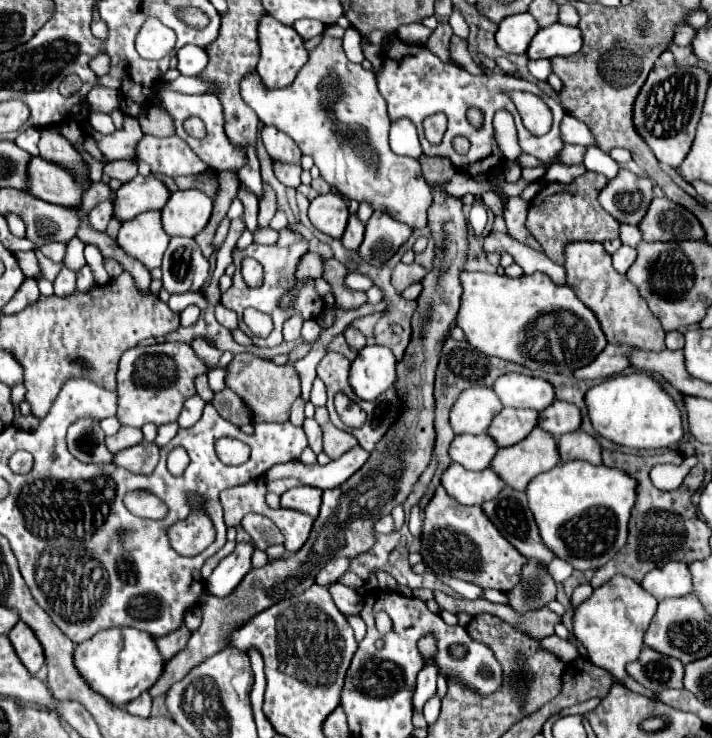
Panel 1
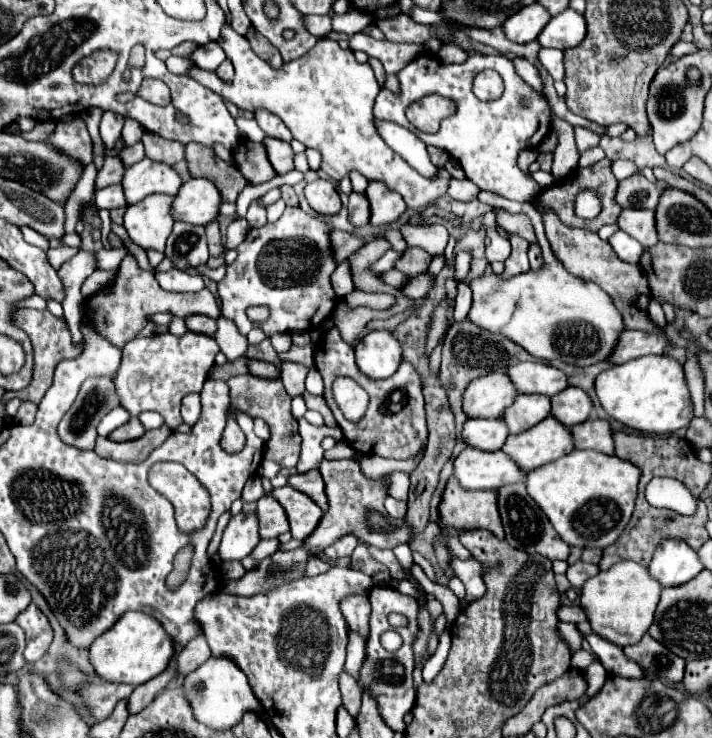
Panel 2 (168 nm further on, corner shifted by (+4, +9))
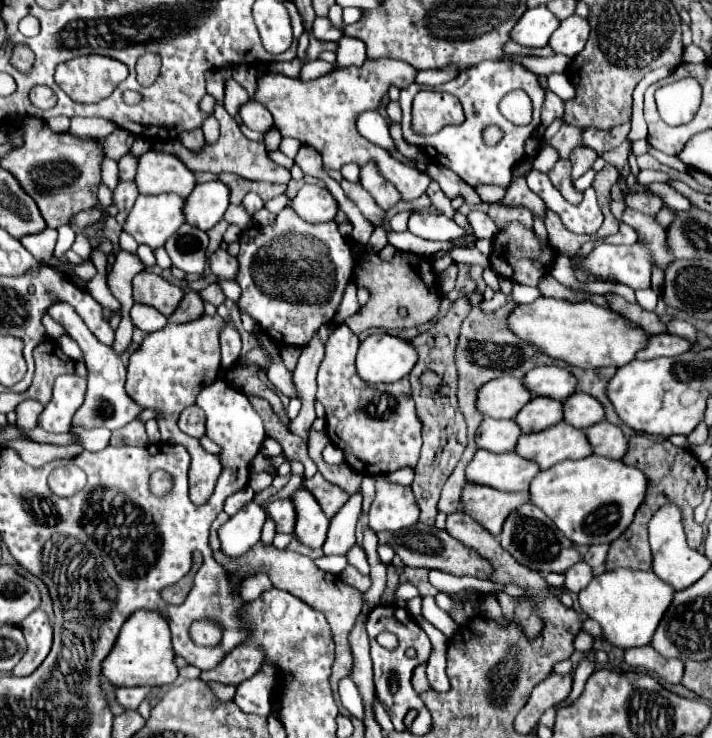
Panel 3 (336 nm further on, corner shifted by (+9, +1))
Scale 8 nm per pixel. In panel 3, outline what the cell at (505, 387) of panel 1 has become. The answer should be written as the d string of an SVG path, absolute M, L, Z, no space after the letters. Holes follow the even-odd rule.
M535 367L523 377L523 383L533 397L565 401L571 393L575 393L575 377L563 367Z

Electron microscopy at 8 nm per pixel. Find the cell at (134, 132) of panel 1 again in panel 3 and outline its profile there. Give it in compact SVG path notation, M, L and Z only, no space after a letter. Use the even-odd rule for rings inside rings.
M47 228L41 235L27 235L21 239L23 247L39 261L49 263L49 259L53 257L53 249L57 243L57 231L55 229Z

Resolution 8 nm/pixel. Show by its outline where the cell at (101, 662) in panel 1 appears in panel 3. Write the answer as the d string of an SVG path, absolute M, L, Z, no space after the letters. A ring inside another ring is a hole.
M135 611L123 623L109 657L101 663L101 675L115 687L171 685L177 679L177 667L173 663L173 647L167 621L155 611Z

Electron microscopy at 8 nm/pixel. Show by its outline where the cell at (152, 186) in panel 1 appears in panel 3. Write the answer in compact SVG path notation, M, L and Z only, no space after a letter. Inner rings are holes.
M147 151L139 157L135 185L141 195L177 193L187 197L195 187L195 177L177 157Z

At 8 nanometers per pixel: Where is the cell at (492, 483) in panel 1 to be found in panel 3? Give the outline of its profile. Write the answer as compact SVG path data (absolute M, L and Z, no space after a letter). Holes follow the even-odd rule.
M477 451L465 469L467 481L475 485L487 485L507 493L527 493L531 479L539 473L531 461L517 453L487 453Z

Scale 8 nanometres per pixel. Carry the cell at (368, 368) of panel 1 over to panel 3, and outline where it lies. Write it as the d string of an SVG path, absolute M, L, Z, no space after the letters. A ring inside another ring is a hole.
M375 333L361 341L357 351L357 375L365 383L393 383L409 375L417 353L409 341L389 333Z

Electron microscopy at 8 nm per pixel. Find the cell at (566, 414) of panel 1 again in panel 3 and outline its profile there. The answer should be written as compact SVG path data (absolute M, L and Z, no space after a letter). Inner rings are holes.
M573 393L563 401L563 421L575 429L587 429L603 421L603 407L587 393Z

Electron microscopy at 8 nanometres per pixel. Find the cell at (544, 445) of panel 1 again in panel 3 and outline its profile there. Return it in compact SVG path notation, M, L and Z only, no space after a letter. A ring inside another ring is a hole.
M561 421L549 429L521 435L515 453L535 461L539 469L549 469L565 459L583 459L591 455L591 447L581 429L573 429Z

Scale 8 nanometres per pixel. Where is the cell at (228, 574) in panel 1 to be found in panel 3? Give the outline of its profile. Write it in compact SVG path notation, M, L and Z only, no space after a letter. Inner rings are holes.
M255 501L247 503L239 513L235 513L225 525L219 527L221 551L227 557L241 557L251 551L255 543L259 543L261 529L267 521L265 509Z

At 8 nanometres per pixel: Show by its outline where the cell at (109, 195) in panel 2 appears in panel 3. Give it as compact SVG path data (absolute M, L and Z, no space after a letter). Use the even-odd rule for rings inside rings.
M123 181L123 183L119 183L119 185L115 187L115 191L113 191L113 205L119 209L119 213L117 213L115 219L117 219L121 225L123 225L125 217L127 217L127 213L131 211L137 195L139 195L139 193L135 193L135 183L133 183L133 181Z

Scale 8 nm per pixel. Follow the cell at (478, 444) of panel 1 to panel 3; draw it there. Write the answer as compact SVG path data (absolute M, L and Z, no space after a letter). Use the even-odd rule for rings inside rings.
M485 417L475 433L475 443L479 449L491 451L491 453L507 453L515 449L519 435L521 431L515 425L515 421L511 419L497 421L497 419Z

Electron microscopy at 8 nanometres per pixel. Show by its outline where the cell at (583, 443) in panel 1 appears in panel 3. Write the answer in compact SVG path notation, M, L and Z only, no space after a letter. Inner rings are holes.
M601 421L593 427L589 427L585 431L587 435L587 441L593 449L595 455L603 455L603 457L611 457L611 459L621 459L627 451L627 439L625 435L621 433L619 427L607 423L607 421Z

